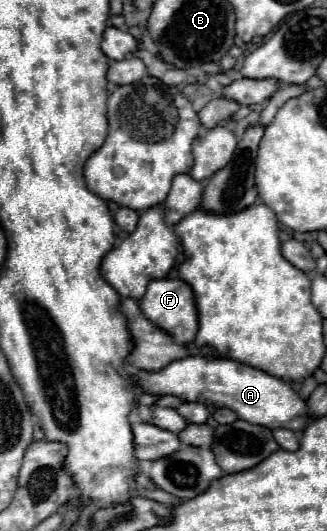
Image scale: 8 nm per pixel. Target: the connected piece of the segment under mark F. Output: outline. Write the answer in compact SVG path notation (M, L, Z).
M169 278L151 280L139 304L141 304L141 312L145 312L145 316L149 316L153 324L157 324L157 328L161 328L163 332L169 332L169 336L173 336L177 344L193 344L195 334L197 334L197 308L195 308L193 292L185 282L177 278L175 280L169 280Z

